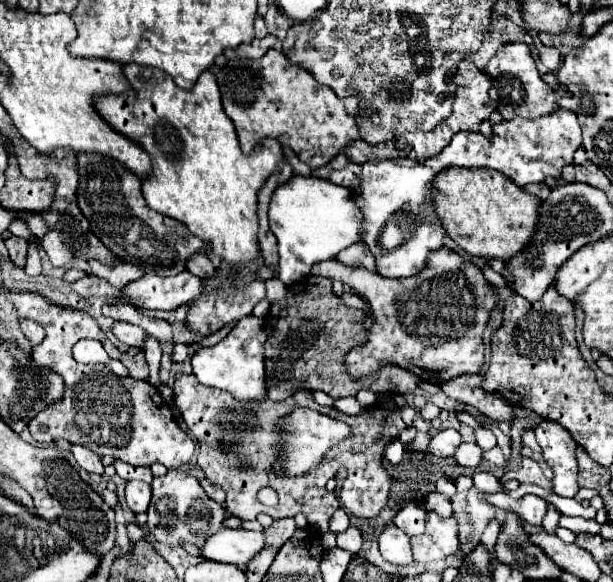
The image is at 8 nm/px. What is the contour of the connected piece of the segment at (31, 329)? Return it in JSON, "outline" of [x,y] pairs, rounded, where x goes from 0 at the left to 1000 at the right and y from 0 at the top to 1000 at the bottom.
{"outline":[[[33,545],[33,562],[36,562],[39,576],[49,582],[52,593],[62,593],[62,589],[69,586],[69,579],[72,579],[72,565],[69,565],[69,558],[62,558],[59,552]]]}

